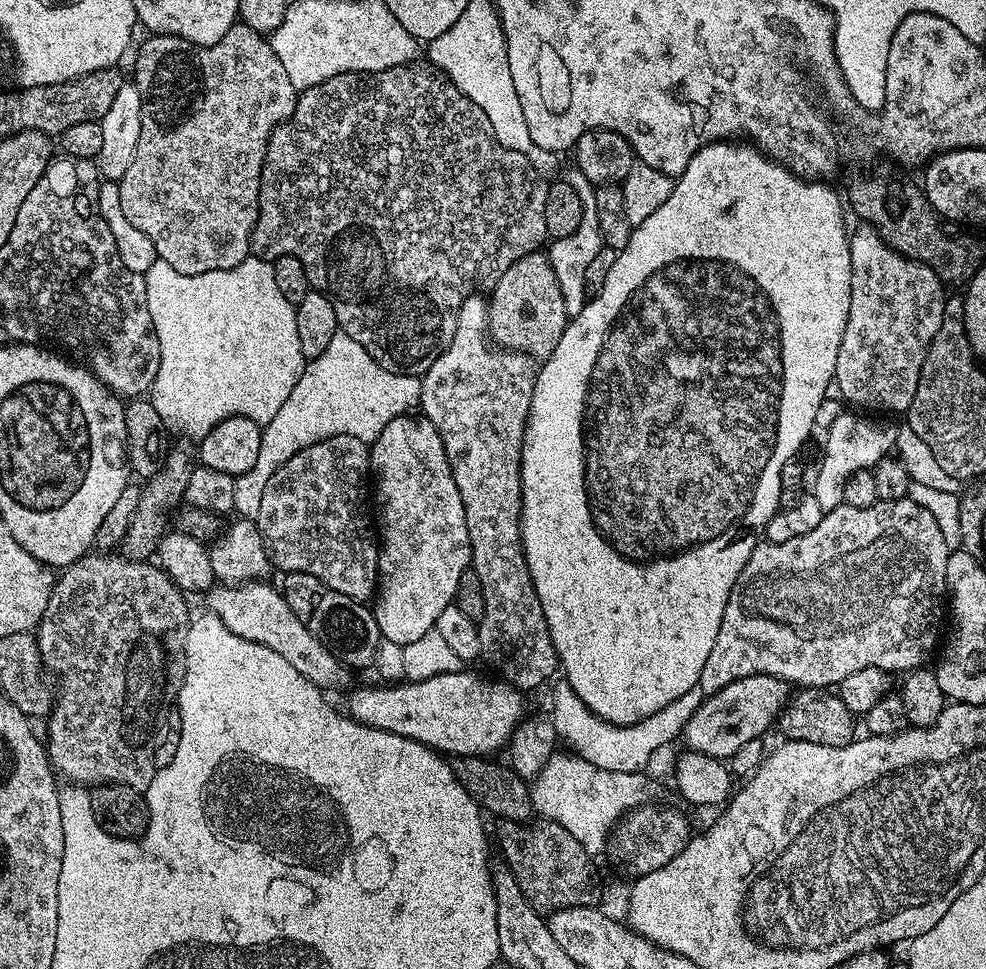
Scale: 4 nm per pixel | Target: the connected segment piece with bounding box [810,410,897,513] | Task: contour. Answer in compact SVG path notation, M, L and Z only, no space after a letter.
M844 410L826 430L825 436L828 437L824 440L824 457L821 458L820 469L816 472L816 481L810 488L811 496L825 513L844 503L846 482L855 472L875 468L883 456L889 455L895 449L897 425L887 424L884 420L887 419L861 414L856 410Z

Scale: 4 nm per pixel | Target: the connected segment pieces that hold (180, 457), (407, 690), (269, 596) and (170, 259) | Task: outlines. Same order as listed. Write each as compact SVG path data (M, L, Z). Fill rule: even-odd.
M169 447L162 470L158 474L147 477L140 488L138 506L134 510L134 518L130 518L130 530L126 530L126 538L122 545L123 555L130 560L153 559L160 539L170 528L170 515L181 505L186 494L186 486L190 486L190 474L197 468L194 452L188 448Z
M461 670L425 680L388 682L380 686L384 688L353 687L347 715L365 728L393 732L413 740L417 746L431 748L436 754L444 754L448 748L452 758L488 758L511 741L514 730L526 716L525 693L499 678L491 679Z
M252 580L248 584L213 587L207 593L206 599L207 611L218 617L235 636L266 646L276 654L282 654L282 658L286 658L286 662L290 662L290 666L294 666L298 674L302 674L317 688L347 689L353 683L353 673L348 665L343 664L317 636L310 634L306 626L302 626L300 619L290 610L279 587L271 588L268 582Z
M233 24L232 28L226 30L226 34L222 34L222 38L218 38L218 42L213 44L191 44L177 36L152 34L147 38L149 40L141 46L140 53L136 56L134 77L135 86L142 98L142 134L138 134L138 150L134 154L130 170L126 170L126 174L118 181L122 214L126 214L126 219L135 228L142 230L142 234L146 234L150 242L154 242L157 257L174 266L178 274L197 276L214 270L230 270L248 259L252 251L252 231L260 213L260 179L266 150L276 127L294 114L298 90L290 83L290 77L286 75L286 69L282 67L278 54L274 54L271 39L265 33L255 32L245 24Z

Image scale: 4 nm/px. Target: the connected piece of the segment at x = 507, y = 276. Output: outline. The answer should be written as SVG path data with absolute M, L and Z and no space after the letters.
M543 251L528 252L510 266L491 285L492 296L488 300L488 335L493 344L510 352L524 352L533 361L543 362L558 346L558 338L566 330L569 317L566 302L562 302L562 290Z

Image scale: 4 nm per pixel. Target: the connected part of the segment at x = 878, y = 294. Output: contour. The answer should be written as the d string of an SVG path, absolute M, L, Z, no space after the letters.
M861 223L860 229L851 233L848 245L850 246L850 314L846 318L846 334L842 334L842 346L838 346L838 362L836 363L836 374L834 377L835 391L840 391L839 395L845 401L849 400L849 405L860 410L867 410L872 414L888 414L884 412L907 413L910 402L914 402L914 390L918 390L918 378L922 370L922 362L928 353L930 342L934 342L934 334L938 334L938 326L942 326L942 310L946 299L946 285L943 280L926 266L917 260L906 258L902 253L895 252L893 248L876 233L876 229L870 224Z

